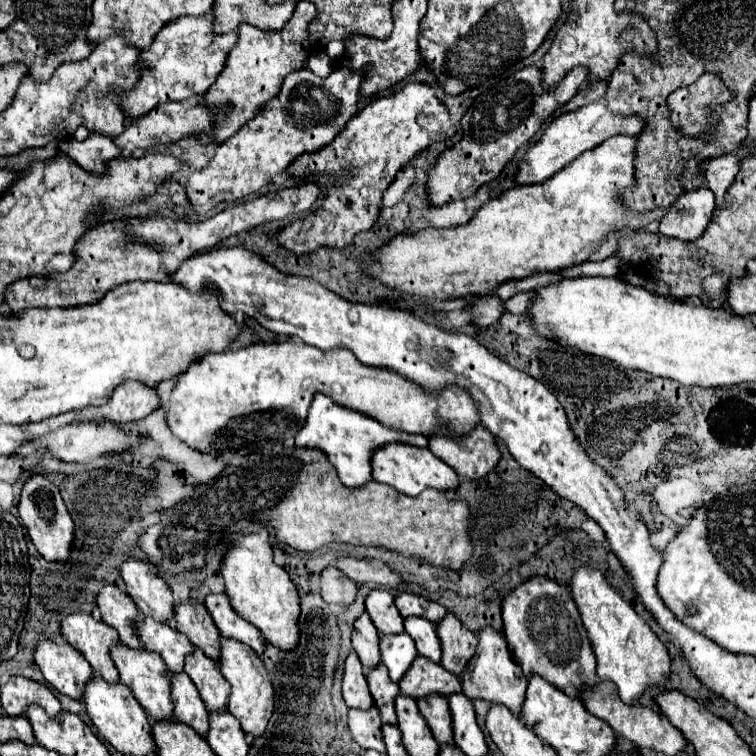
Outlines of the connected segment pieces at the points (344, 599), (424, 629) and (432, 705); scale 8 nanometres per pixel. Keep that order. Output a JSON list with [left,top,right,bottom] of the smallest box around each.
[[321,566,359,606],[405,616,441,664],[417,696,453,744]]

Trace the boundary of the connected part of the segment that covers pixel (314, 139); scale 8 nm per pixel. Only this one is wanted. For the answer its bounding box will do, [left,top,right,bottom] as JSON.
[185,66,363,214]

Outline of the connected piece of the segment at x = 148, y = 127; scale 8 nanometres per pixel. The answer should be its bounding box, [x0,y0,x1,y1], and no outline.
[115,102,211,152]

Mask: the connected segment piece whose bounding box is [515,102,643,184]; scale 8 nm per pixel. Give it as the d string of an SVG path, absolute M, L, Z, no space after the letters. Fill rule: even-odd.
M593 102L575 112L563 114L547 126L541 140L525 152L523 160L519 160L515 172L515 184L539 184L543 180L549 180L553 174L563 170L571 160L581 156L585 150L603 144L611 136L619 136L619 134L637 136L637 132L641 132L641 126L643 126L643 118L615 116L611 110L607 110L603 102Z

